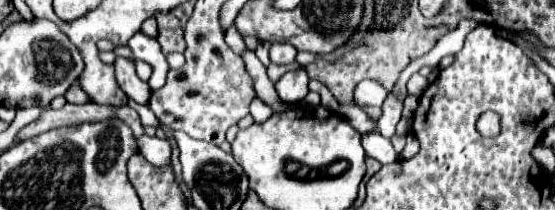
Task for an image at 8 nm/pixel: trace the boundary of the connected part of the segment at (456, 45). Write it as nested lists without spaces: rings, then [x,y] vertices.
[[[462,19],[454,30],[448,32],[438,40],[437,44],[426,56],[416,58],[414,62],[410,62],[410,64],[402,70],[402,74],[400,74],[400,78],[398,78],[398,82],[394,84],[394,88],[392,88],[390,94],[394,94],[394,96],[402,102],[402,100],[406,98],[406,82],[408,82],[408,78],[410,78],[414,72],[418,72],[422,66],[435,68],[438,66],[438,60],[441,60],[447,55],[458,53],[463,48],[467,34],[479,24],[479,22],[472,19]]]

